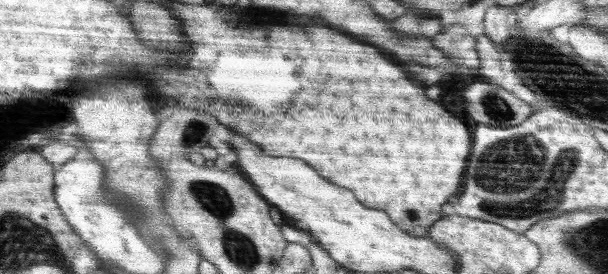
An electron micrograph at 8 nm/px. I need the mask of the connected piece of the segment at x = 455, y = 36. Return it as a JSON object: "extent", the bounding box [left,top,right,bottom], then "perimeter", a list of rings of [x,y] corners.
{"extent":[431,24,480,69],"perimeter":[[[453,24],[443,32],[431,37],[432,45],[444,55],[452,57],[452,62],[466,69],[479,69],[480,59],[476,51],[476,39],[460,24]]]}

